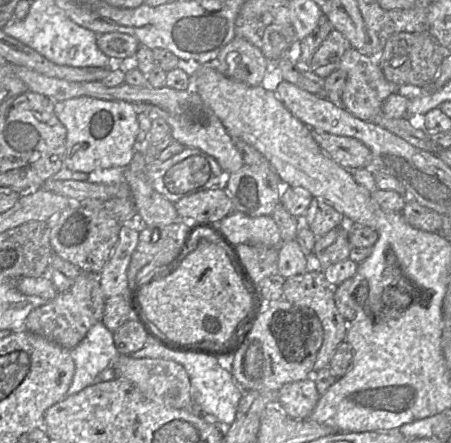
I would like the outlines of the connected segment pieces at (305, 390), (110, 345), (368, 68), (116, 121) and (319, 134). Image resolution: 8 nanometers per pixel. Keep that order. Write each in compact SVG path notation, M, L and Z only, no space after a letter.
M311 378L284 384L277 393L277 405L293 419L307 419L320 395Z
M101 322L94 324L80 343L69 352L75 364L75 372L66 397L92 385L95 377L120 355L114 345L112 333Z
M353 47L349 48L339 61L339 69L347 74L347 81L340 98L340 105L353 116L368 122L382 113L385 100L393 93L397 93L400 86L389 82L383 75L375 58Z
M80 96L55 102L54 113L67 130L64 167L90 174L106 168L126 168L132 161L139 122L131 103Z
M312 130L312 136L323 151L340 166L350 171L370 167L371 151L361 141L319 130Z

